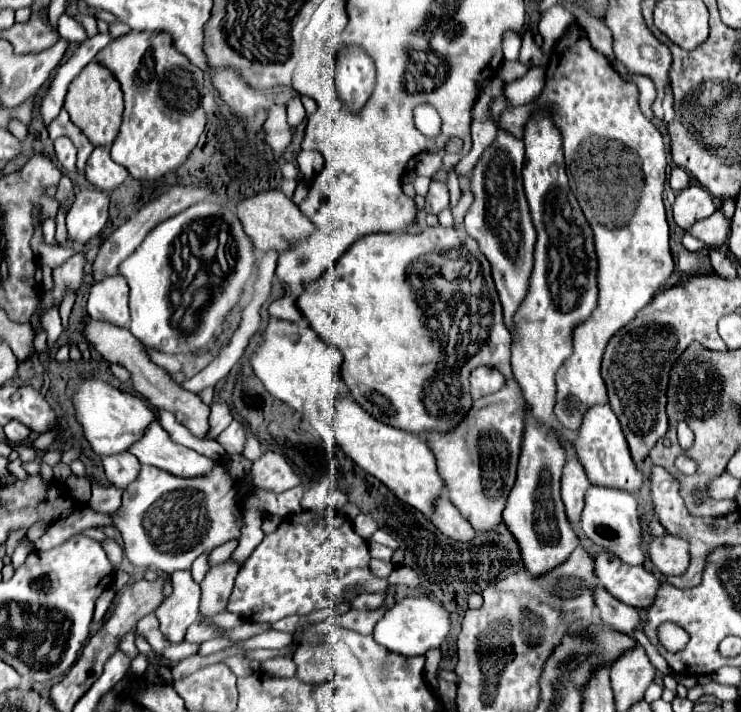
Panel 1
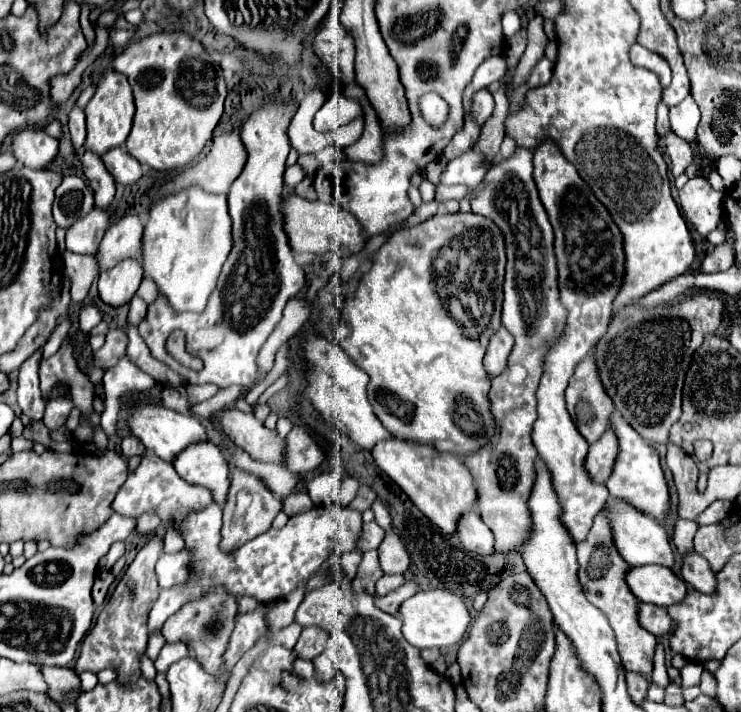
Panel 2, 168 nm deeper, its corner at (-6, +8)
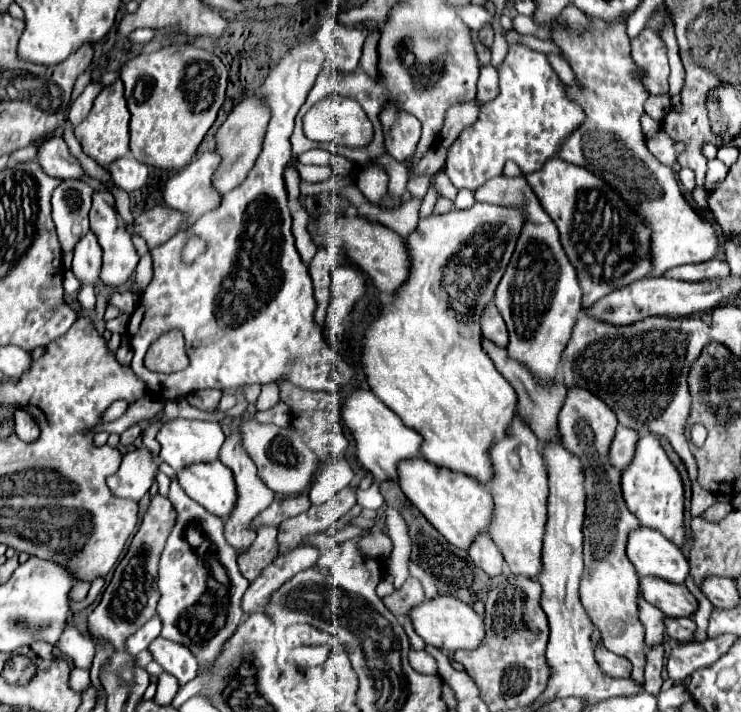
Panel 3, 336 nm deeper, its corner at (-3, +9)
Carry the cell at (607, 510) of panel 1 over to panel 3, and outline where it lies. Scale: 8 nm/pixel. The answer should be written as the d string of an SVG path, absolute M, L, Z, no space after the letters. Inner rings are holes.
M639 526L629 532L627 556L639 576L657 576L675 584L683 584L689 562L671 540L661 532Z

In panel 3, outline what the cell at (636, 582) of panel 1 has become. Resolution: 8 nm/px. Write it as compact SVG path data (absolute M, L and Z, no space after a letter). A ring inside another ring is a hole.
M655 576L639 578L643 598L657 606L665 616L691 616L697 610L697 600L687 590L685 584L669 584L667 580L657 580Z

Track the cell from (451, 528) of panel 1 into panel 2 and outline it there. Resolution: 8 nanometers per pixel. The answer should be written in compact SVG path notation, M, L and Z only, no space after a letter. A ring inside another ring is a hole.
M478 511L466 513L460 519L458 525L458 533L456 533L462 541L462 545L468 551L474 551L478 555L492 555L494 553L494 539L492 539L492 531L488 529L488 525L480 519Z

